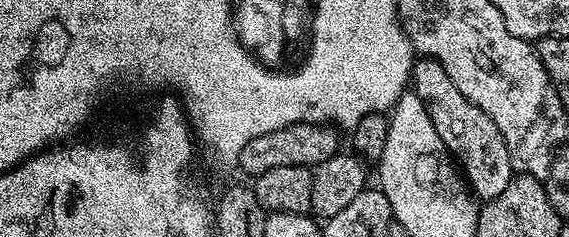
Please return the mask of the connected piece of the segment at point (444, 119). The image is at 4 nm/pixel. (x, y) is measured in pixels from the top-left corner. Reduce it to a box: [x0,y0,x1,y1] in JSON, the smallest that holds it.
[412,60,515,203]

